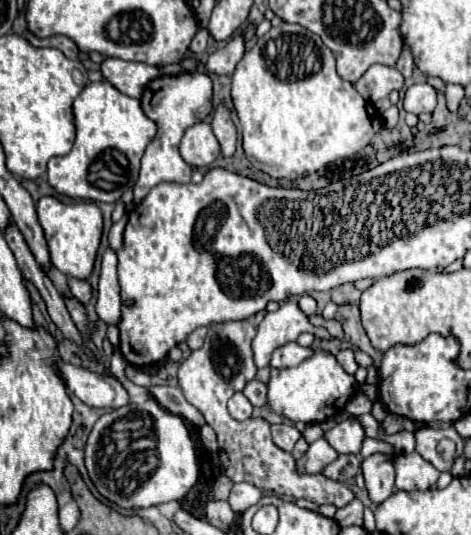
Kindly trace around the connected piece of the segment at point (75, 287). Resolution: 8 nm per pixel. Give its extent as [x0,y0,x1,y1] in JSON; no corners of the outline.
[70,278,92,304]

